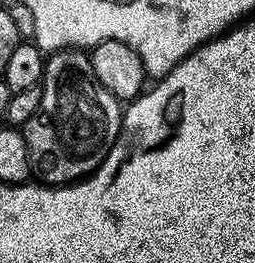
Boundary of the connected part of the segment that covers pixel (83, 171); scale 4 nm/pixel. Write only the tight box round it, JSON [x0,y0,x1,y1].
[22,48,123,186]

